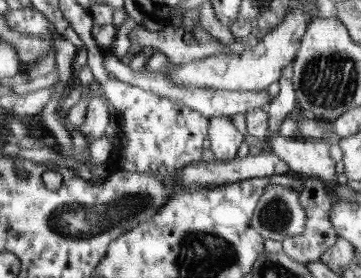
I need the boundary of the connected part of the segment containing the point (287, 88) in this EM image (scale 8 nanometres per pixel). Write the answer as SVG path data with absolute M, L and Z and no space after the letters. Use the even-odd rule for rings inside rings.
M293 64L287 65L283 69L283 75L280 77L277 85L280 87L278 96L272 101L268 109L270 136L280 134L280 124L284 118L288 117L291 111L297 106L297 99L292 83Z

